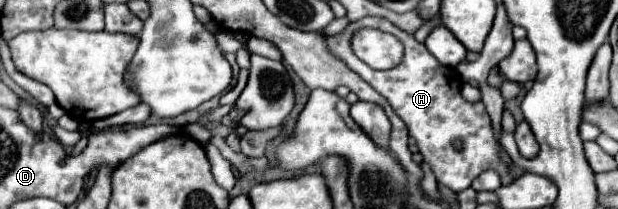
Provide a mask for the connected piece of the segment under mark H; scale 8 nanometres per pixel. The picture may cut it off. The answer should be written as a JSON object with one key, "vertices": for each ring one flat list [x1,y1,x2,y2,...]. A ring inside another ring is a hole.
{"vertices":[[365,17,361,21,351,23,341,35,327,37,327,47,333,51,333,55,343,59,353,71,357,71,375,91,385,95,385,99,391,103,393,111,407,123,409,135,417,141,423,159,431,165,431,169,441,185,459,193,459,191,467,189,471,185,471,181,487,169,499,171,505,185,511,183,511,169,499,157,501,147,495,139,491,119,485,111,485,105,481,101,479,103,465,101,461,97,461,77,459,77,457,69,437,63,437,59,427,51,427,47,423,43,415,41,413,35,401,31,399,27,389,23,387,19],[363,27,373,27,373,29,387,31,387,33,395,35,405,45,403,61,389,71,373,71,371,67,365,65,353,53,353,49,349,45,353,33],[455,139,463,141,461,151,457,151,453,147]]}

